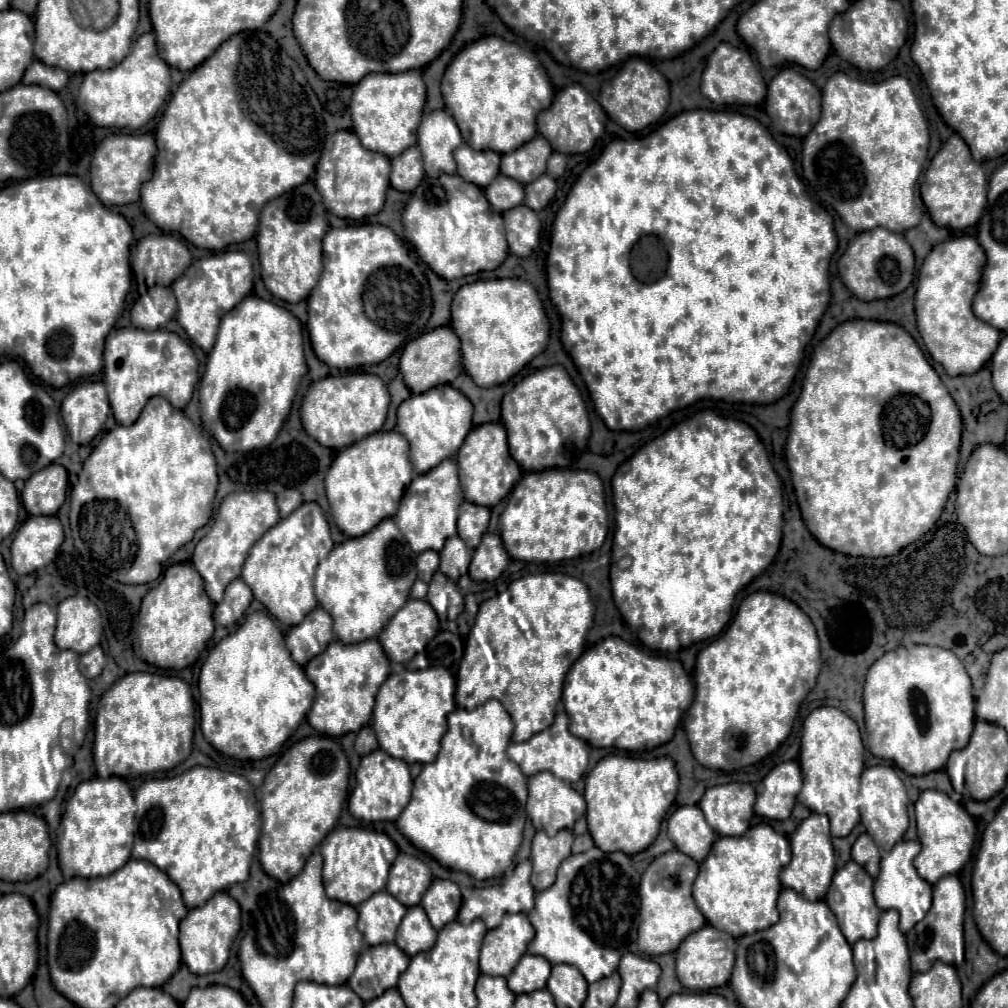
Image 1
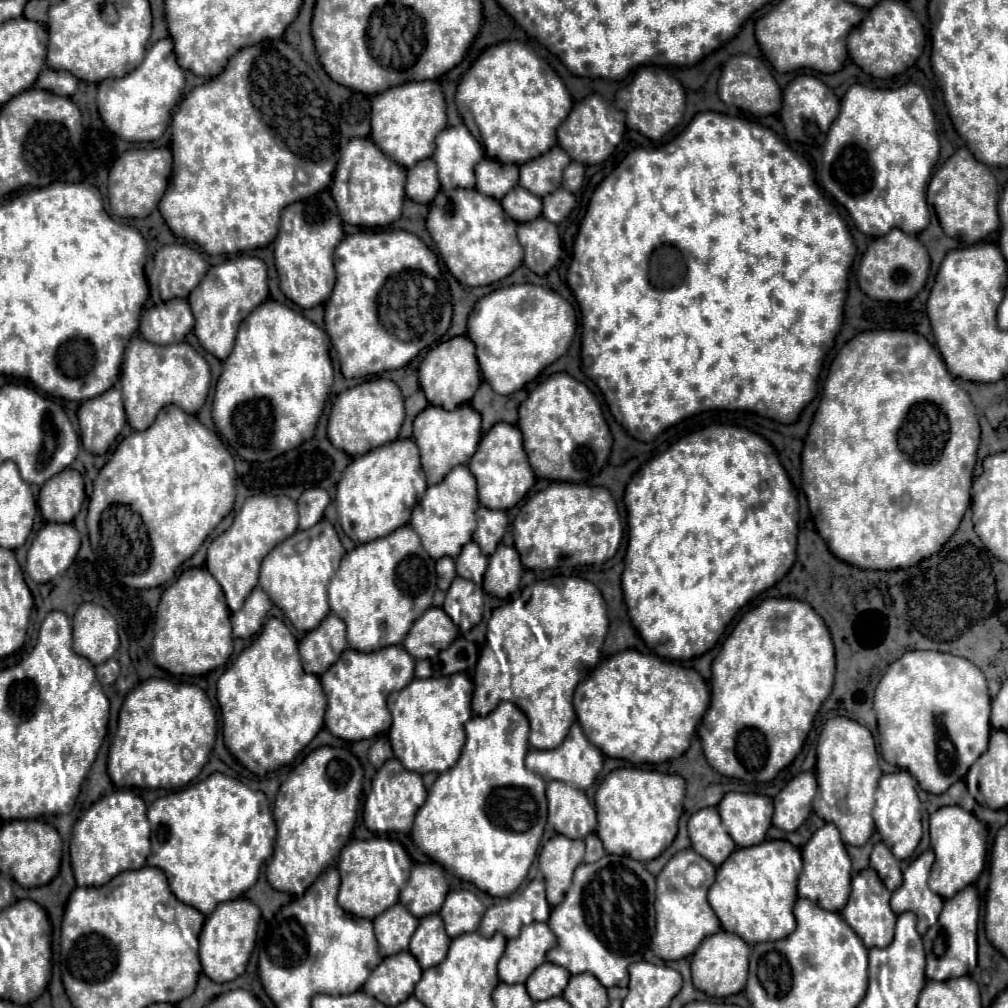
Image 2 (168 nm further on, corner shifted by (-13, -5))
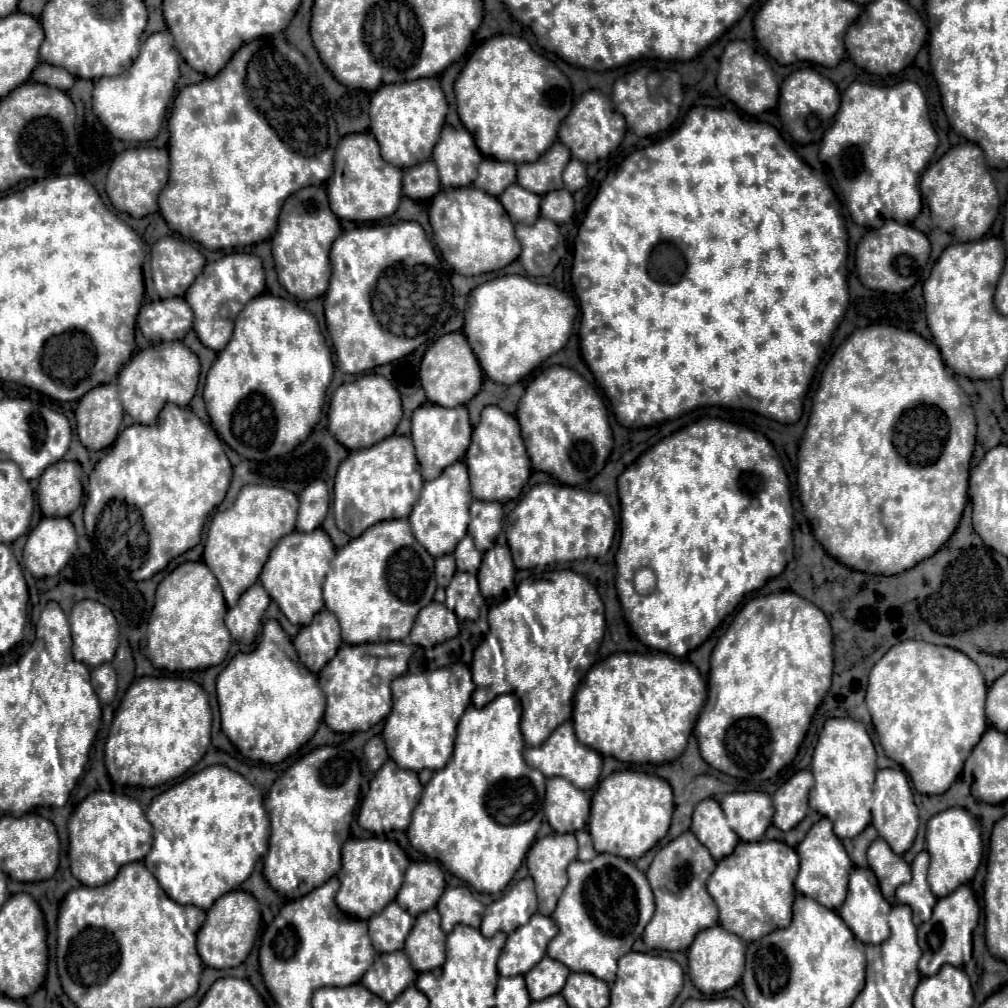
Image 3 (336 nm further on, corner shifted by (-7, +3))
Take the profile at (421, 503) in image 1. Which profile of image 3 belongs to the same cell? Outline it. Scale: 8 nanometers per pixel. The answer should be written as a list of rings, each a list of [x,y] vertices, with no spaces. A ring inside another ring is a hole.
[[[462,460],[456,464],[450,464],[436,480],[430,480],[424,484],[422,494],[418,502],[414,504],[410,512],[410,526],[412,534],[428,552],[438,558],[444,554],[452,554],[456,544],[466,536],[468,528],[468,508],[472,504],[472,492],[470,492],[470,480],[468,480],[468,468]]]

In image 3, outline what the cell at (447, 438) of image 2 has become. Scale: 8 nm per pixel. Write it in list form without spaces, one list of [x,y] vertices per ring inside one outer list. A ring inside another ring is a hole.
[[[426,402],[412,414],[412,442],[416,448],[416,458],[420,462],[420,472],[424,480],[434,480],[444,472],[446,466],[464,458],[464,452],[470,444],[472,424],[468,420],[466,406],[444,408],[438,404]]]

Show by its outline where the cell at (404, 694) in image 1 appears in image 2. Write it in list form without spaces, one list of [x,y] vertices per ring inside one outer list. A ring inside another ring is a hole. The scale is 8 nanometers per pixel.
[[[452,674],[444,678],[414,678],[406,688],[388,696],[388,710],[392,714],[392,726],[388,732],[394,756],[406,770],[446,772],[452,768],[464,746],[464,724],[470,720],[470,698],[474,684],[464,674]]]

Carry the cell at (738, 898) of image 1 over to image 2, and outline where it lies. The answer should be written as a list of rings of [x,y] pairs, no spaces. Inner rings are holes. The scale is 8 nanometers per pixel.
[[[764,840],[756,846],[736,848],[718,868],[716,882],[708,890],[708,902],[722,928],[742,936],[748,944],[780,940],[796,926],[792,906],[796,902],[796,882],[800,872],[800,850],[788,840]]]

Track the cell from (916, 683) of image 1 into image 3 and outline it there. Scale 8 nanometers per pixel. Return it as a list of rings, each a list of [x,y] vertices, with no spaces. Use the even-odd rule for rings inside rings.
[[[904,640],[892,646],[872,666],[866,690],[866,706],[886,756],[904,768],[904,772],[910,776],[914,788],[920,794],[928,796],[944,794],[952,786],[952,782],[964,768],[968,752],[978,744],[980,736],[986,732],[988,724],[984,716],[984,700],[986,682],[974,660],[970,660],[960,650],[920,640]]]

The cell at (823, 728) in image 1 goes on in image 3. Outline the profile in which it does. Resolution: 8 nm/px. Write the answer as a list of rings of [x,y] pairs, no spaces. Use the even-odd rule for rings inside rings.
[[[830,718],[826,720],[812,756],[814,788],[810,792],[810,808],[830,818],[838,838],[854,838],[866,826],[872,826],[874,782],[876,782],[876,750],[858,720]],[[875,776],[875,780],[874,780]],[[873,799],[873,801],[872,801]],[[871,810],[871,822],[870,822]],[[869,824],[869,825],[868,825]]]

